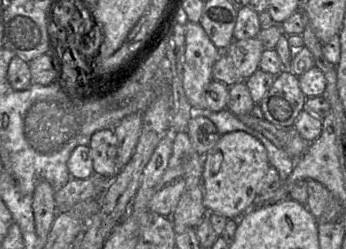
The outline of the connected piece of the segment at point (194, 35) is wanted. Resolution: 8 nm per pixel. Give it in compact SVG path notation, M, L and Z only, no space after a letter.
M185 22L185 53L183 58L183 88L186 98L194 113L216 113L206 109L205 88L213 80L212 67L218 60L222 50L219 50L209 39L199 23Z

